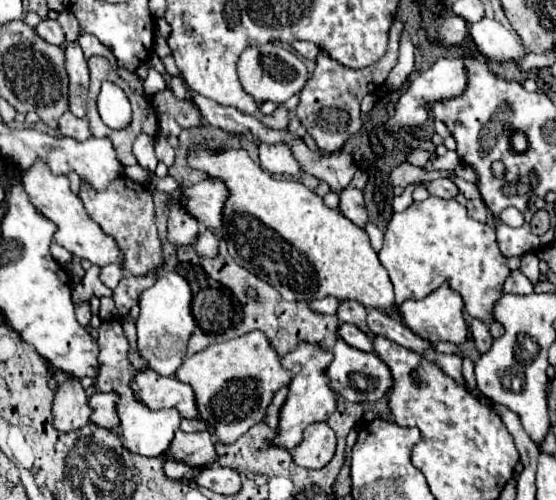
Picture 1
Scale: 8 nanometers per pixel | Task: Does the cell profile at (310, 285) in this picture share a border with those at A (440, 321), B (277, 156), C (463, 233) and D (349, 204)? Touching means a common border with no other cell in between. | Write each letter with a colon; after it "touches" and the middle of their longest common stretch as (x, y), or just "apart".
A: touches (399, 313)
B: touches (262, 169)
C: touches (389, 279)
D: touches (350, 219)

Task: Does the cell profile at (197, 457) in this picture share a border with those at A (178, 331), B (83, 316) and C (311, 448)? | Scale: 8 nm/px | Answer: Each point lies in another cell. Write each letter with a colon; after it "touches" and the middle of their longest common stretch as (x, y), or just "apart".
A: apart
B: apart
C: apart

